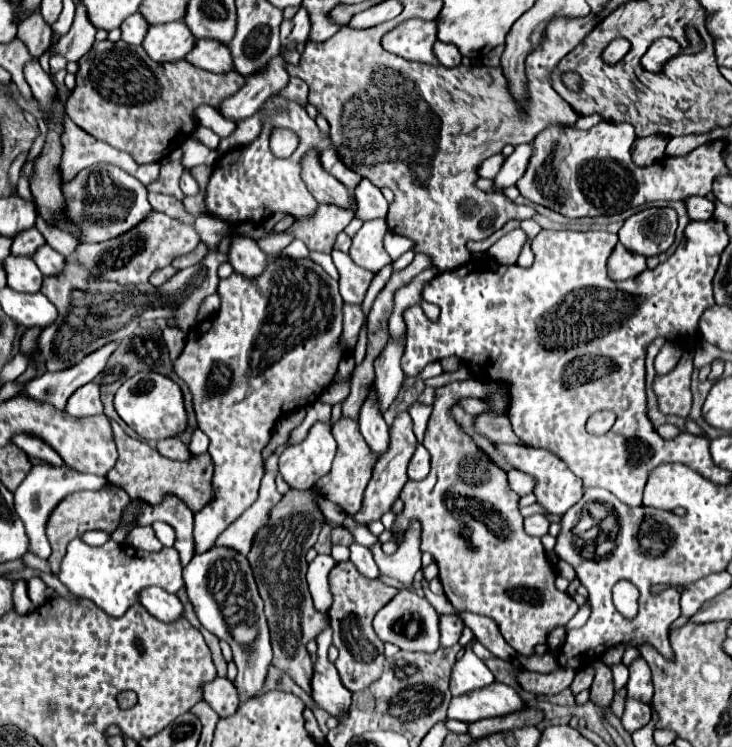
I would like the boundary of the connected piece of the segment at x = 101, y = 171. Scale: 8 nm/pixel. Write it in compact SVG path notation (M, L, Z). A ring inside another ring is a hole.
M97 164L81 170L75 180L63 184L63 192L67 196L67 216L73 224L81 226L83 240L87 242L105 242L121 236L151 214L147 188L111 164Z

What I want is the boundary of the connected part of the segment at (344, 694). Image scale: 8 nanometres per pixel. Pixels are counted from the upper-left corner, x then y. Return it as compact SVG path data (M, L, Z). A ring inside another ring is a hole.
M323 630L317 638L317 660L313 662L311 698L331 716L345 718L345 710L351 702L351 692L339 682L335 666L327 660L327 648L331 646L331 630Z

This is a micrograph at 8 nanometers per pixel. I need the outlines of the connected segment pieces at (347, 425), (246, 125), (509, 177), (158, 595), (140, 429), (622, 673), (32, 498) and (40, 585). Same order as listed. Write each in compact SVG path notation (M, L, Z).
M341 418L335 426L333 426L333 436L337 440L337 456L333 460L333 468L327 476L323 476L323 480L315 482L315 490L327 498L329 502L341 506L345 510L345 514L353 516L355 512L359 512L361 502L363 502L363 492L367 482L371 480L373 474L373 466L375 466L375 452L371 452L371 448L367 448L367 444L363 444L363 436L359 436L359 424L357 420L351 418Z
M255 114L249 120L239 122L237 128L227 138L221 138L217 150L219 152L227 152L231 148L237 148L239 144L251 142L251 140L255 140L259 136L259 130L261 130L261 122L259 122L259 114Z
M521 144L521 146L515 148L515 152L513 152L509 158L505 158L505 162L503 162L499 174L493 178L495 192L513 186L513 184L523 176L523 172L527 170L531 152L533 152L531 144Z
M143 588L143 592L139 592L139 604L163 622L173 622L183 616L183 604L179 598L163 588Z
M137 372L117 390L113 404L121 420L143 440L163 440L179 436L187 428L187 412L183 406L181 388L173 380L157 372Z
M617 664L617 666L613 666L611 670L613 670L613 676L615 676L615 688L621 690L621 688L625 686L627 678L629 678L629 670L627 670L625 664Z
M39 464L33 466L31 472L27 474L27 478L19 484L19 488L13 492L15 494L15 510L19 514L19 518L25 524L25 532L29 538L29 552L33 552L39 558L49 558L51 554L51 546L49 540L45 536L45 524L51 516L51 512L55 510L55 506L69 496L71 492L79 492L79 490L101 490L109 486L107 478L95 476L95 474L81 474L69 466L49 466L49 464Z
M41 578L29 580L29 598L35 606L41 606L45 602L45 582Z

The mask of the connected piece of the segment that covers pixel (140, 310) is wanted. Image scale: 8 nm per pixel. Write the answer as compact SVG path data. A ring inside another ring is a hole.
M185 196L183 206L187 208L189 214L195 216L195 226L201 236L201 240L209 246L209 254L201 264L195 264L191 268L185 268L177 272L169 282L163 286L155 288L149 282L139 284L139 286L121 286L115 282L99 280L97 276L91 276L85 268L81 268L79 262L73 262L71 258L65 258L65 268L59 276L45 276L41 294L45 294L51 304L55 304L59 316L51 328L43 328L37 344L39 344L39 354L41 360L45 362L47 372L57 372L75 366L79 360L83 360L87 354L103 348L103 344L109 342L119 342L127 336L131 336L137 328L139 322L143 320L155 320L155 318L177 318L179 328L165 328L163 330L163 340L169 348L171 362L183 352L185 348L185 332L189 332L197 324L197 308L207 298L207 288L215 292L219 284L217 268L227 262L227 256L217 252L217 244L221 238L221 224L219 220L211 218L205 210L205 202L201 196ZM197 274L201 274L201 284L207 286L203 288L197 284Z

